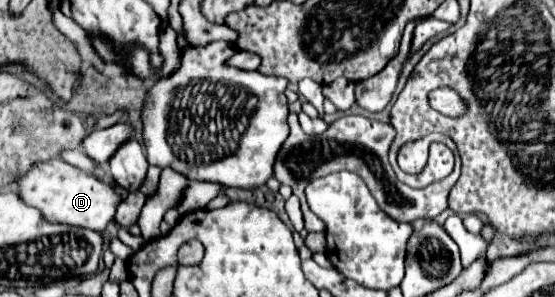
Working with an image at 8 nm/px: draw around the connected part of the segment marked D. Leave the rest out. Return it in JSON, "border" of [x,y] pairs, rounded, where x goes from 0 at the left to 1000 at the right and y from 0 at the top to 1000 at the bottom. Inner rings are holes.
{"border":[[[106,532],[92,545],[74,545],[56,566],[41,599],[34,599],[31,653],[49,680],[52,694],[63,694],[74,707],[77,734],[88,734],[88,747],[114,747],[124,761],[160,768],[186,781],[193,754],[204,741],[207,707],[222,660],[207,640],[207,626],[182,613],[168,586],[157,586]]]}

